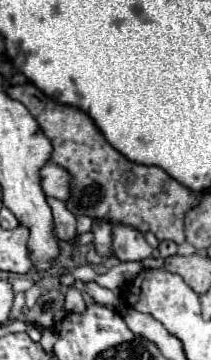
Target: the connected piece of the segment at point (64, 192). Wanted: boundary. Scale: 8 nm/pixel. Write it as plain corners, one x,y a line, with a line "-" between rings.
48,162
40,174
42,174
42,188
44,188
46,196
54,196
58,200
68,200
70,184
72,184
72,176
68,174
68,170

